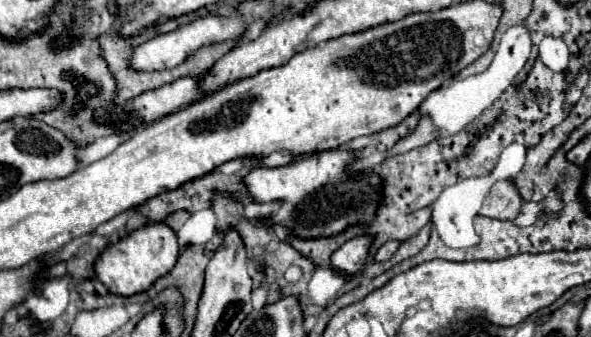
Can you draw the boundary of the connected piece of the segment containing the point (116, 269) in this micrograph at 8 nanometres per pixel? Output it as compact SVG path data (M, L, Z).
M147 224L145 228L131 232L117 244L111 244L97 258L95 274L111 294L133 296L149 290L155 280L165 276L175 266L177 258L179 258L179 242L175 232L167 224Z

